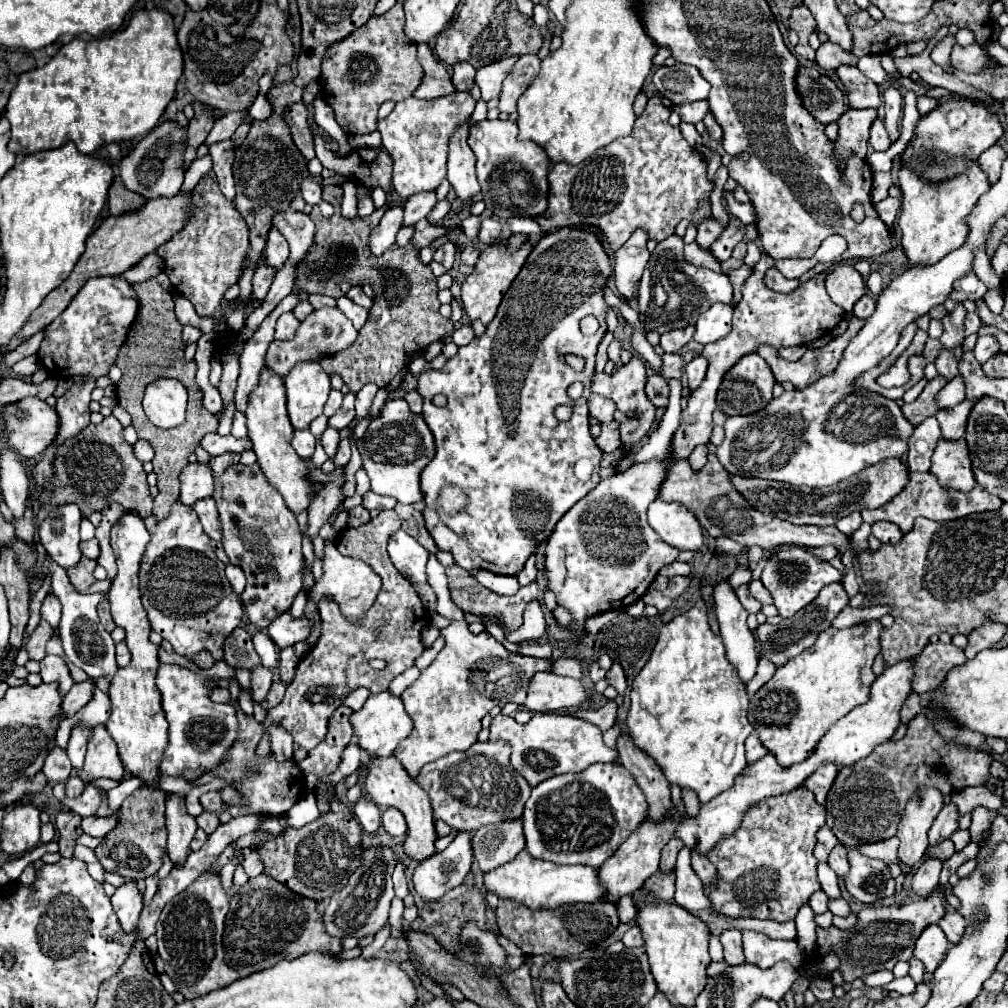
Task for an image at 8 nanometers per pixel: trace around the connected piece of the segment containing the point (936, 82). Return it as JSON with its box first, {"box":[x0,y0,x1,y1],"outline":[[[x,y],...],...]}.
{"box":[890,44,994,104],"outline":[[[930,44],[928,48],[918,54],[918,56],[906,56],[906,58],[896,58],[896,56],[890,56],[896,64],[896,68],[900,70],[900,76],[910,76],[912,72],[918,72],[922,82],[930,84],[930,86],[942,86],[942,88],[948,88],[952,92],[956,92],[958,96],[964,96],[964,98],[970,98],[974,102],[980,102],[980,104],[994,104],[994,98],[990,98],[988,94],[984,94],[982,90],[976,90],[974,86],[966,84],[966,82],[960,82],[956,76],[948,74],[942,70],[942,66],[938,66],[932,58],[930,58]]]}

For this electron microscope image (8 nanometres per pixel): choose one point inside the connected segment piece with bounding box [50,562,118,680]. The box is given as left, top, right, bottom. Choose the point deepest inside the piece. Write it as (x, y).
(87, 645)

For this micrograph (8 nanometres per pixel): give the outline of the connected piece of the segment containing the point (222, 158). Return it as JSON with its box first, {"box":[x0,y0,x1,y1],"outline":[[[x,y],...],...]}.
{"box":[210,140,234,200],"outline":[[[222,140],[210,146],[210,156],[214,160],[214,174],[220,184],[222,194],[228,200],[234,200],[234,178],[232,178],[232,162],[234,162],[234,144],[230,140]]]}

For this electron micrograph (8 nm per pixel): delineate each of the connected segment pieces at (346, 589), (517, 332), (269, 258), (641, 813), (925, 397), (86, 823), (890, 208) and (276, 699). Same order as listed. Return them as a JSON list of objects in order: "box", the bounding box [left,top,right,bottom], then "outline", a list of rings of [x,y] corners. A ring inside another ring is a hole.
[{"box":[308,542,380,620],"outline":[[[326,542],[326,550],[324,550],[324,578],[318,580],[312,588],[312,592],[308,594],[310,600],[318,606],[322,598],[328,598],[332,602],[336,602],[336,606],[340,608],[340,612],[348,618],[348,620],[360,620],[370,604],[376,600],[376,594],[380,590],[380,578],[372,572],[372,568],[368,564],[364,564],[362,560],[354,560],[348,556],[342,556],[336,546],[332,542]]]},{"box":[418,226,612,574],"outline":[[[568,226],[544,234],[504,294],[496,318],[486,326],[486,334],[458,348],[458,354],[450,358],[444,368],[428,368],[418,376],[418,392],[424,398],[422,416],[436,442],[436,456],[420,476],[426,502],[426,528],[436,546],[450,552],[458,566],[466,570],[486,568],[496,574],[520,572],[538,542],[550,536],[554,524],[598,486],[602,450],[590,434],[588,396],[592,394],[590,384],[594,378],[596,348],[606,334],[608,304],[604,300],[604,288],[610,276],[612,264],[596,232],[582,226]],[[588,314],[594,314],[600,322],[600,330],[594,336],[584,336],[578,326]],[[566,354],[584,358],[584,370],[576,372],[566,362]],[[576,380],[582,380],[584,394],[580,400],[570,400],[566,388]],[[434,394],[444,394],[448,404],[436,408],[432,404]],[[558,404],[572,406],[574,412],[568,422],[560,422],[554,416]],[[582,458],[594,464],[590,480],[578,480],[574,474],[574,464]]]},{"box":[264,228,290,270],"outline":[[[272,228],[272,230],[270,230],[264,256],[266,256],[266,262],[268,262],[268,264],[274,264],[278,270],[280,270],[280,268],[284,266],[284,262],[288,260],[290,248],[288,248],[288,242],[284,240],[284,236],[278,232],[278,228]]]},{"box":[522,764,646,868],"outline":[[[594,764],[580,774],[556,776],[532,788],[522,816],[526,850],[540,860],[598,868],[636,830],[646,814],[646,798],[624,766]]]},{"box":[902,376,946,426],"outline":[[[936,376],[934,380],[930,380],[926,384],[926,388],[922,390],[922,394],[910,402],[910,404],[904,404],[902,406],[902,412],[904,416],[914,424],[918,426],[920,422],[924,422],[928,416],[936,416],[938,414],[938,404],[936,404],[936,394],[946,386],[946,378],[944,376]]]},{"box":[82,816,116,836],"outline":[[[92,816],[92,818],[84,818],[82,820],[82,830],[90,836],[106,836],[106,832],[110,832],[112,828],[116,826],[116,818],[114,816],[106,816],[106,818],[100,818],[100,816]]]},{"box":[876,196,900,226],"outline":[[[888,196],[886,200],[882,200],[882,202],[876,204],[876,212],[878,212],[878,216],[882,218],[882,222],[886,226],[894,224],[894,220],[898,216],[898,210],[900,210],[900,198],[890,198]]]},{"box":[268,680,286,708],"outline":[[[276,680],[276,682],[272,684],[272,688],[270,688],[270,700],[268,700],[268,706],[272,708],[274,704],[280,704],[284,692],[286,692],[286,684],[284,684],[282,680]]]}]

